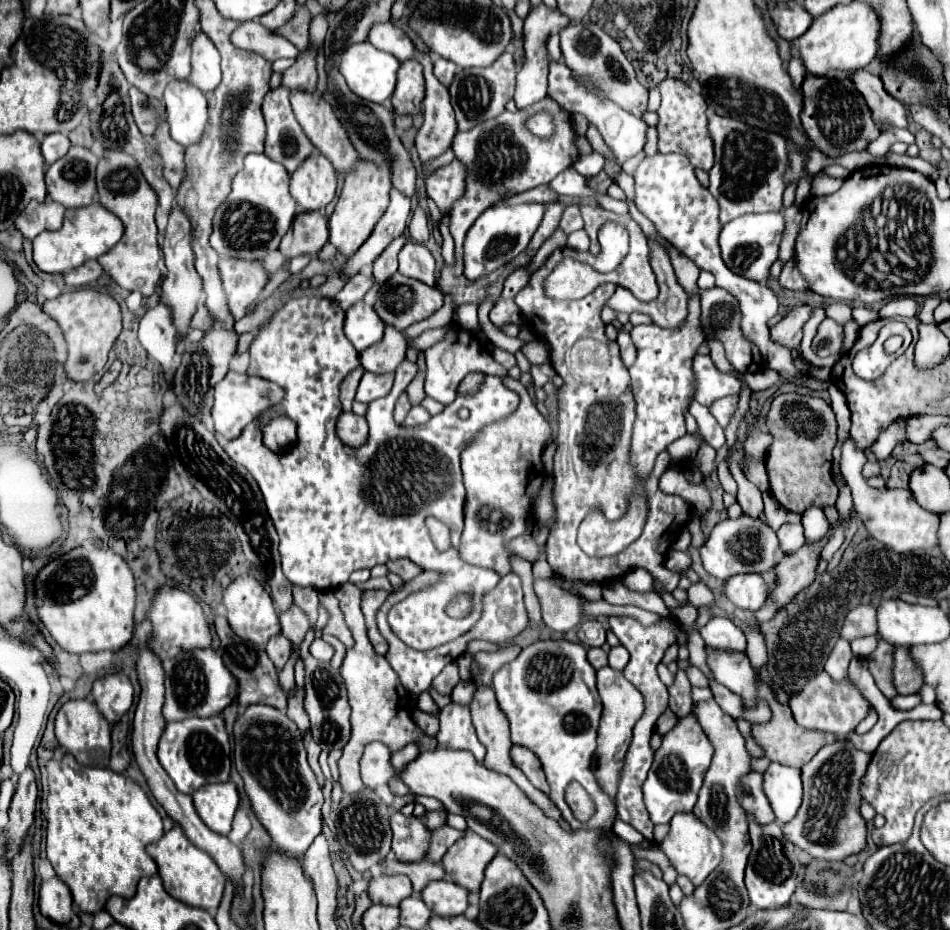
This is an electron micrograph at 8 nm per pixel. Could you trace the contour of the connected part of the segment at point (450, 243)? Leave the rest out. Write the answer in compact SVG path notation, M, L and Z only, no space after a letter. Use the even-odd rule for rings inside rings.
M445 215L439 226L439 230L443 239L442 256L447 265L454 264L454 240L449 231L449 216Z

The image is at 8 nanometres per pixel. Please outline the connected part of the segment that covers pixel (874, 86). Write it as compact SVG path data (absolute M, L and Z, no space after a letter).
M861 68L855 72L849 72L849 78L855 82L855 86L859 86L859 92L863 94L867 106L871 108L875 122L885 120L897 128L907 128L905 106L899 100L887 96L879 74L873 74L867 68Z

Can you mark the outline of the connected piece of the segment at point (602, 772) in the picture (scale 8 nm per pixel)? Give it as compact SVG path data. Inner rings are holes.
M611 666L597 670L597 690L603 702L603 716L599 724L599 738L597 738L597 770L595 776L599 784L603 784L605 792L615 798L615 780L619 780L619 764L623 764L623 756L631 742L631 732L635 722L643 716L643 696L641 692L623 676L621 670Z

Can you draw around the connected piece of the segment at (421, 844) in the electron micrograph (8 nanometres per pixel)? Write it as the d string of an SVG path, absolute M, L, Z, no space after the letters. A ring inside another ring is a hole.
M401 812L391 814L391 830L393 830L393 852L399 862L419 862L423 860L423 852L427 852L427 836L431 836L431 828L425 818L403 816Z

